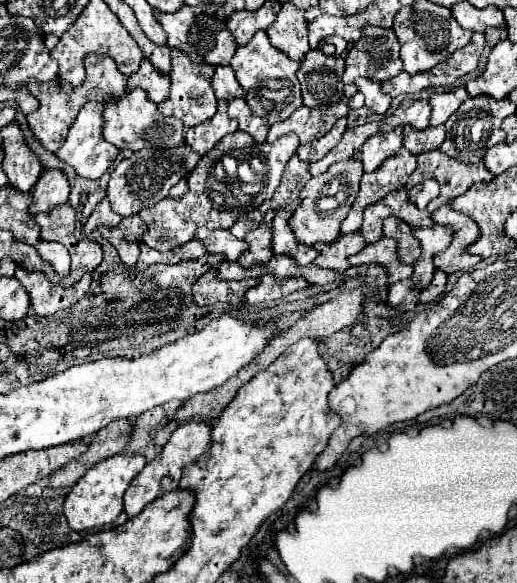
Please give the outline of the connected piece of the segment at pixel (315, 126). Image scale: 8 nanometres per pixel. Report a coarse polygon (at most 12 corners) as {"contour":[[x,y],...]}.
{"contour":[[302,105],[270,127],[268,143],[296,133],[310,143],[330,131],[337,116]]}

